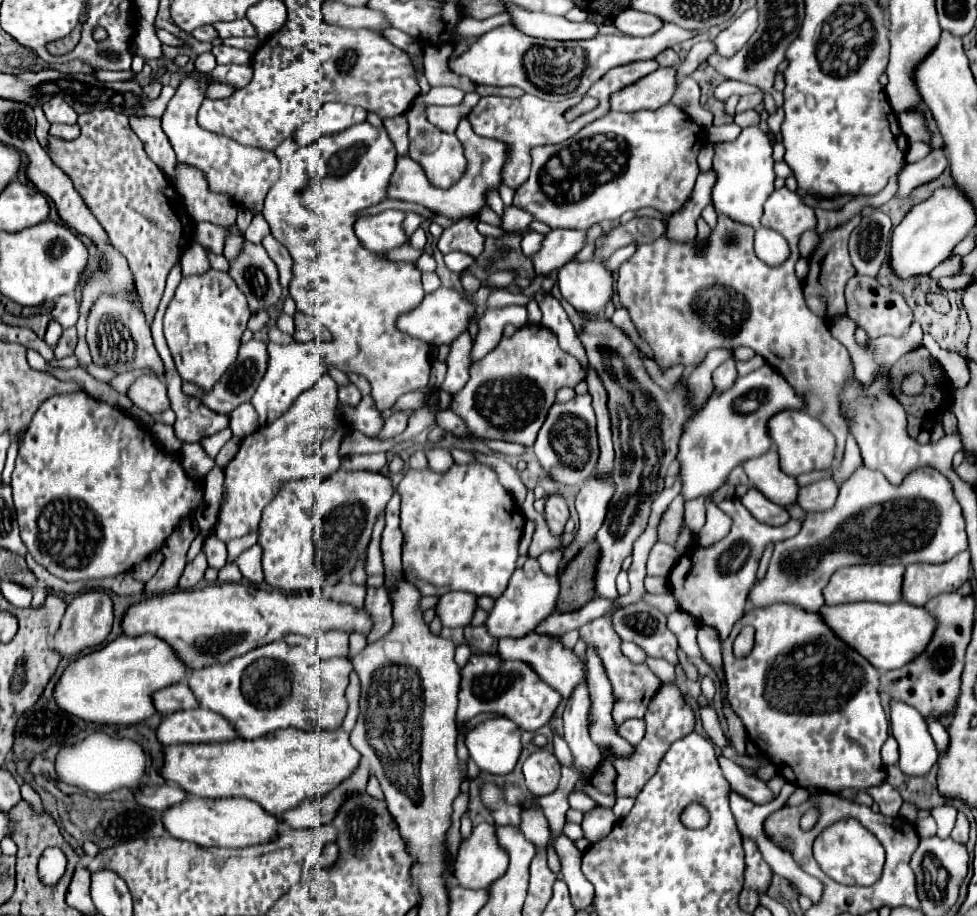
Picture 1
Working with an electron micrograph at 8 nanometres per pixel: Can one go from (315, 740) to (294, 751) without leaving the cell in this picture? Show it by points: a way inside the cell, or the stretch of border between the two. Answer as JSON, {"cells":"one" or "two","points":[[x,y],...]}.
{"cells":"one","points":[[308,757]]}

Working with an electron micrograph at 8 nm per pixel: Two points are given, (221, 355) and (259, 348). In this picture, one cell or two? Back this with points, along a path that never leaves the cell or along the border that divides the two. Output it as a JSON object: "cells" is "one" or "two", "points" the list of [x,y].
{"cells":"two","points":[[200,395],[206,395],[210,391],[214,391],[215,384],[219,383],[223,374],[237,360],[239,348],[242,344]]}

